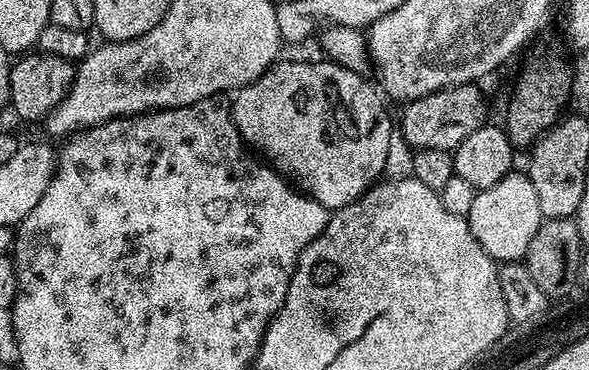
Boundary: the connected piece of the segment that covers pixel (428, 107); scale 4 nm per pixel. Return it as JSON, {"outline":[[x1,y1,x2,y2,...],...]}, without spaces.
{"outline":[[479,85,451,86,438,92,430,92,403,107,404,115,398,118,398,133,408,142,413,151,444,149,453,151,470,132,485,125,484,94]]}

